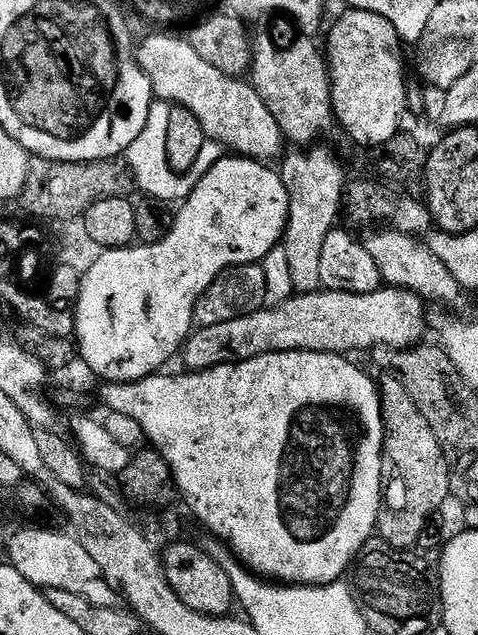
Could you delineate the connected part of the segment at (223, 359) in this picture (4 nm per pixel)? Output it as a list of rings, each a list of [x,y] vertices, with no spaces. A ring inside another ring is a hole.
[[[317,288],[309,292],[299,292],[295,298],[282,302],[279,306],[267,305],[248,316],[228,320],[228,324],[212,324],[195,329],[184,343],[186,354],[185,369],[190,372],[211,370],[217,366],[227,366],[230,362],[243,362],[249,358],[259,358],[265,354],[283,354],[293,350],[316,352],[317,354],[353,355],[353,350],[370,350],[375,348],[409,348],[421,343],[423,299],[409,290],[383,288],[367,294],[353,294],[347,290]]]

